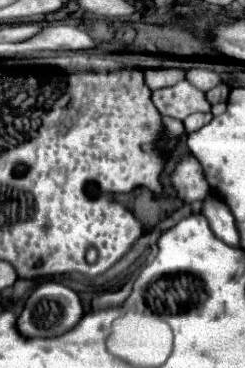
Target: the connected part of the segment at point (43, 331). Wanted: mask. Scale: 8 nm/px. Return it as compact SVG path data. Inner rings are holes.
M46 280L46 282L38 284L34 288L34 292L30 294L30 298L26 300L24 310L18 318L18 332L28 338L58 336L58 334L64 334L70 328L74 328L78 324L78 320L82 318L82 314L84 314L84 310L82 310L80 298L72 288L68 288L60 282L54 282L54 280Z

